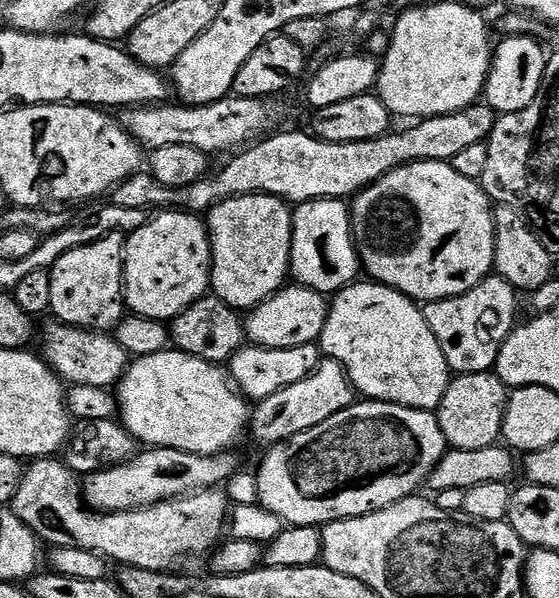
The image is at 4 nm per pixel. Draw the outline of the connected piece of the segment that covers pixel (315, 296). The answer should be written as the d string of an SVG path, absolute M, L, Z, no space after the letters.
M287 285L264 302L250 308L244 319L246 339L253 346L268 349L292 349L292 345L318 343L327 310L327 296L301 285Z

